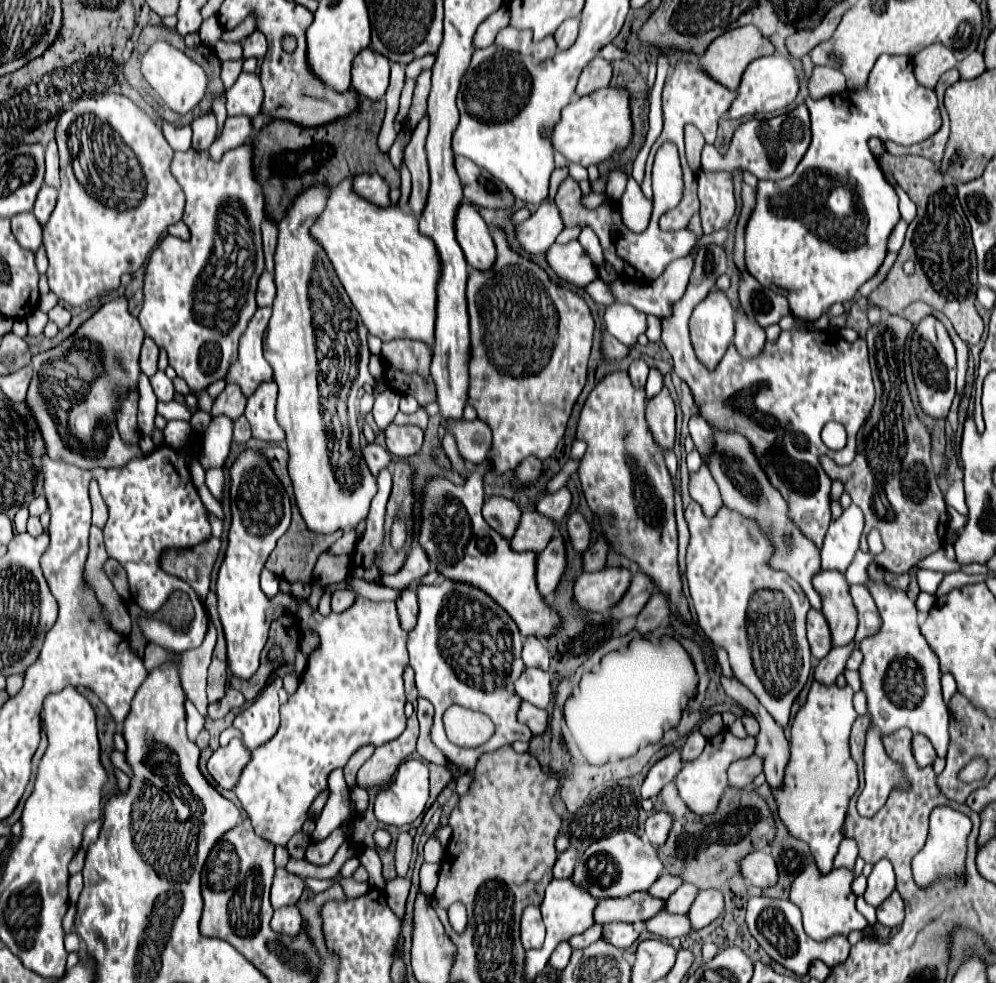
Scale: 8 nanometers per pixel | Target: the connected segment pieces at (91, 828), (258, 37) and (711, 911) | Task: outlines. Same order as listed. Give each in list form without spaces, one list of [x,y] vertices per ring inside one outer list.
[[[100,820],[91,822],[87,825],[85,831],[83,832],[83,841],[81,843],[81,849],[84,849],[86,851],[88,849],[88,846],[97,840],[101,825],[102,822]]]
[[[255,31],[253,35],[249,35],[245,39],[245,45],[243,45],[243,57],[245,59],[249,59],[249,57],[261,59],[265,53],[267,53],[267,39],[265,39],[265,35]]]
[[[707,889],[701,891],[697,901],[693,903],[693,909],[689,911],[691,917],[691,925],[693,929],[703,929],[709,923],[713,923],[725,909],[725,901],[723,901],[723,893],[717,889]]]

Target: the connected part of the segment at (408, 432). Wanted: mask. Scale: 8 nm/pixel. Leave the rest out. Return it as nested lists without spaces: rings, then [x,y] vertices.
[[[389,425],[385,429],[387,449],[395,457],[409,457],[423,445],[423,429],[417,425]]]

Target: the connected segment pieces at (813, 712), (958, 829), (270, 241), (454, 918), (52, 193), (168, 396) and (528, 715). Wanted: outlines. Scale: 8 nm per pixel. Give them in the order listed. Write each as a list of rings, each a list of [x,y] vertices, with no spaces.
[[[813,681],[807,703],[799,709],[791,725],[791,759],[785,775],[785,789],[773,789],[779,805],[779,819],[793,837],[809,845],[821,873],[833,869],[833,857],[843,841],[841,825],[845,809],[859,785],[857,765],[849,755],[849,733],[855,719],[857,711],[853,709],[851,687]]]
[[[938,806],[929,817],[929,830],[925,847],[913,857],[913,877],[919,887],[931,885],[939,875],[961,875],[965,871],[965,845],[971,831],[971,819],[949,806]]]
[[[265,217],[263,225],[261,225],[261,233],[263,233],[265,265],[267,265],[267,271],[273,271],[273,255],[275,255],[275,247],[277,247],[277,223],[271,217]]]
[[[453,903],[453,905],[449,907],[449,921],[451,921],[451,925],[453,925],[453,929],[455,929],[457,933],[463,933],[463,929],[465,929],[465,925],[467,925],[465,905]]]
[[[43,185],[39,195],[37,195],[37,201],[35,201],[35,209],[33,209],[33,215],[37,217],[37,221],[41,225],[45,225],[55,209],[55,201],[57,201],[57,189],[53,189],[51,185]]]
[[[157,371],[151,377],[151,385],[153,385],[153,391],[155,391],[155,395],[157,395],[159,401],[163,401],[163,403],[173,401],[173,393],[175,393],[173,391],[173,383],[171,383],[171,379],[163,371]]]
[[[523,701],[519,709],[519,721],[525,723],[533,735],[543,735],[549,727],[549,713]]]

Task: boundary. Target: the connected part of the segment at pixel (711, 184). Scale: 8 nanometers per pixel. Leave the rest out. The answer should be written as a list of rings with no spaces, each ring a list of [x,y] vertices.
[[[699,171],[699,201],[705,233],[725,229],[735,215],[737,203],[733,193],[733,175],[729,171]]]

